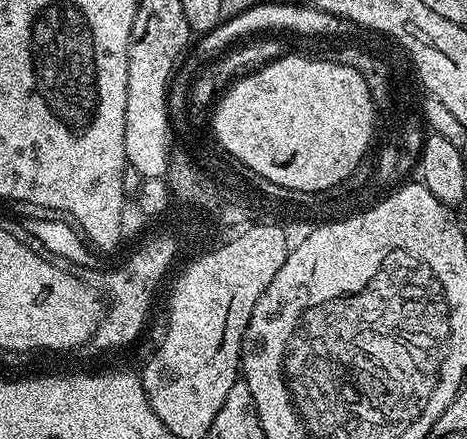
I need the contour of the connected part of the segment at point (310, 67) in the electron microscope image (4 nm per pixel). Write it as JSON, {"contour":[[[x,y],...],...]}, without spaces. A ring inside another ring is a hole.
{"contour":[[[285,54],[259,69],[253,79],[238,84],[218,112],[218,135],[242,159],[274,180],[296,182],[298,188],[323,188],[353,168],[360,149],[375,139],[376,105],[364,78],[352,66],[334,60],[309,60]]]}

